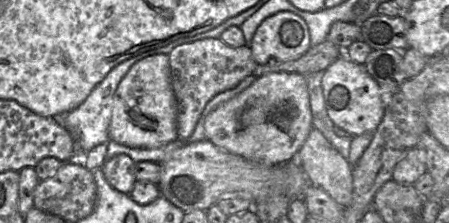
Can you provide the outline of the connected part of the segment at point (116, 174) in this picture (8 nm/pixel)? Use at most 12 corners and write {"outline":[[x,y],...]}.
{"outline":[[116,155],[101,167],[107,182],[130,194],[136,162]]}

